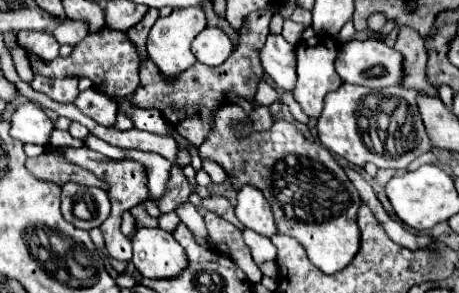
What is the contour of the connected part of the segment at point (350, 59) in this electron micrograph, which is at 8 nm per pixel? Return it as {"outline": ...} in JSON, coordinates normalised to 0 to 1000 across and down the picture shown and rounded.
{"outline":[[[758,140],[741,160],[732,195],[732,249],[754,283],[793,290],[810,304],[832,304],[850,290],[867,290],[876,276],[876,188],[845,160],[837,140]]]}

